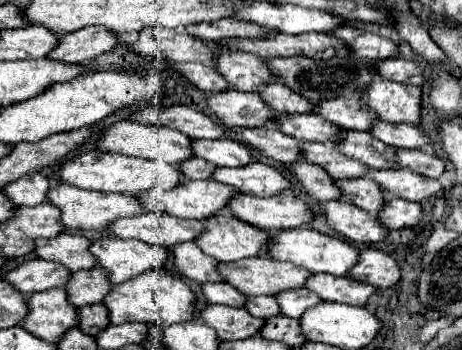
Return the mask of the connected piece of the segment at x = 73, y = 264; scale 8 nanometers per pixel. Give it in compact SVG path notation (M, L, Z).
M61 233L55 239L39 239L35 245L35 253L39 259L61 263L73 273L97 267L97 259L89 253L91 241L83 235Z

